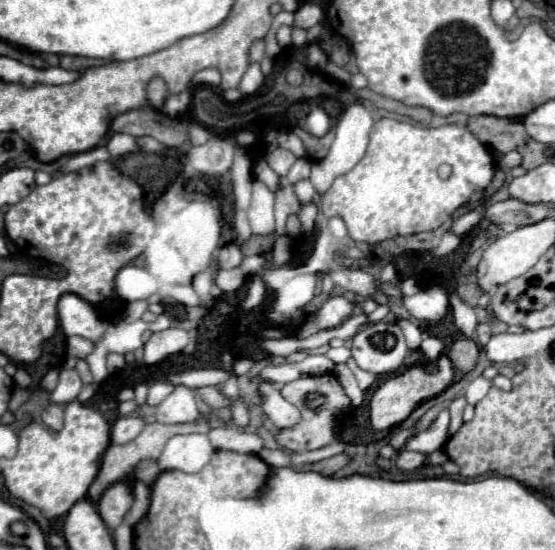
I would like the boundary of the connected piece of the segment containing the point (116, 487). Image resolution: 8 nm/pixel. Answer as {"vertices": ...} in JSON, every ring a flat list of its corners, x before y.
{"vertices":[[118,481,102,493,96,507,98,507,98,513,102,515,106,527,116,529,122,523,124,515,130,511,132,503,134,503,134,495,132,495,130,481]]}

